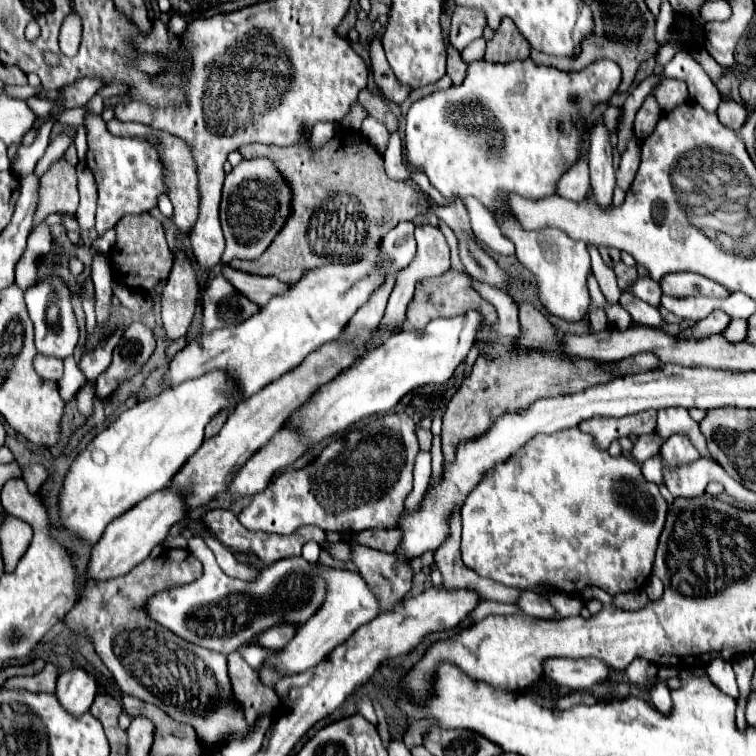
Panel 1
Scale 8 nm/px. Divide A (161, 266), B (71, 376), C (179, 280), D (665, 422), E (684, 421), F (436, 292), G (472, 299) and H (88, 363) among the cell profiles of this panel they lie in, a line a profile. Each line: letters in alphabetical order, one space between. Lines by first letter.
A
B
C
D E
F G
H

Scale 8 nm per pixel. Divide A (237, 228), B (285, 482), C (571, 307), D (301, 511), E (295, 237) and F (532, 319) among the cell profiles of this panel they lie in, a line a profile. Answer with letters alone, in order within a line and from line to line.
A
B D
C
E
F

